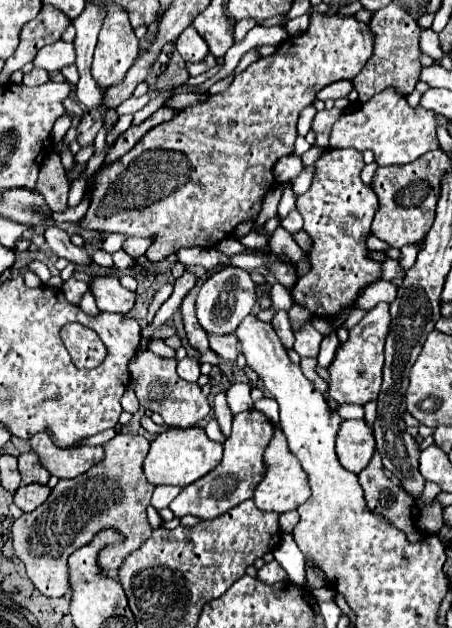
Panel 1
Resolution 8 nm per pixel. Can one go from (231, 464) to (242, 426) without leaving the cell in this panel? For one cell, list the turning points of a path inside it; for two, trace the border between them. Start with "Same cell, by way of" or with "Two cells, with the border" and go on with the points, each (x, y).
Same cell, by way of (236, 445)

